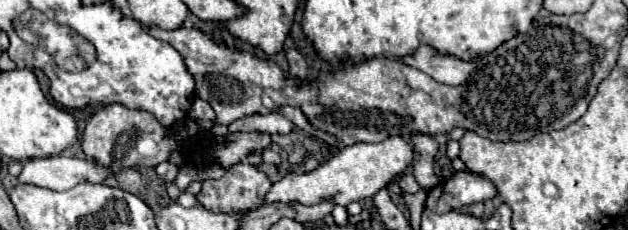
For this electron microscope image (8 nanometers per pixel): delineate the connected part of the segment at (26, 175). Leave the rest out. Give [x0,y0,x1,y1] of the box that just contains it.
[18,156,112,190]

